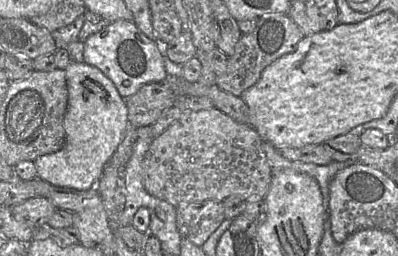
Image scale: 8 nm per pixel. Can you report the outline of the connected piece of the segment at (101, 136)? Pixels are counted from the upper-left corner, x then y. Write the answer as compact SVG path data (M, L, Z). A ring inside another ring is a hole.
M70 60L65 79L68 92L63 118L65 143L57 152L39 156L34 164L37 178L54 186L88 190L95 187L104 167L117 150L129 126L126 99L99 69Z

